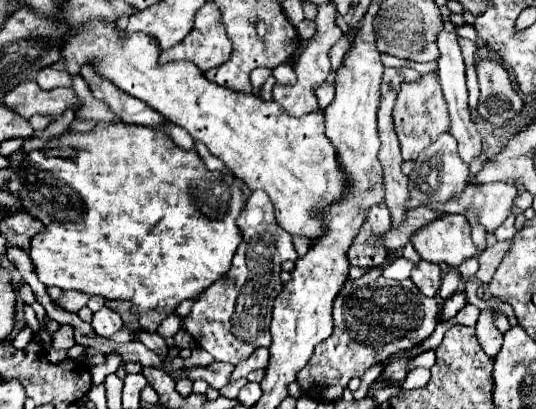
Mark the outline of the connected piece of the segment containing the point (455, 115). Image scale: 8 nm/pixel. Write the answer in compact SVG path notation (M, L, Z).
M442 30L438 34L438 48L440 48L440 58L438 58L438 76L440 76L440 86L448 104L448 114L450 114L450 134L458 140L458 154L464 162L470 162L474 156L480 154L482 144L480 144L480 134L476 130L476 124L470 116L470 106L468 106L468 88L466 88L466 76L464 76L464 62L460 54L460 46L456 42L456 34Z

